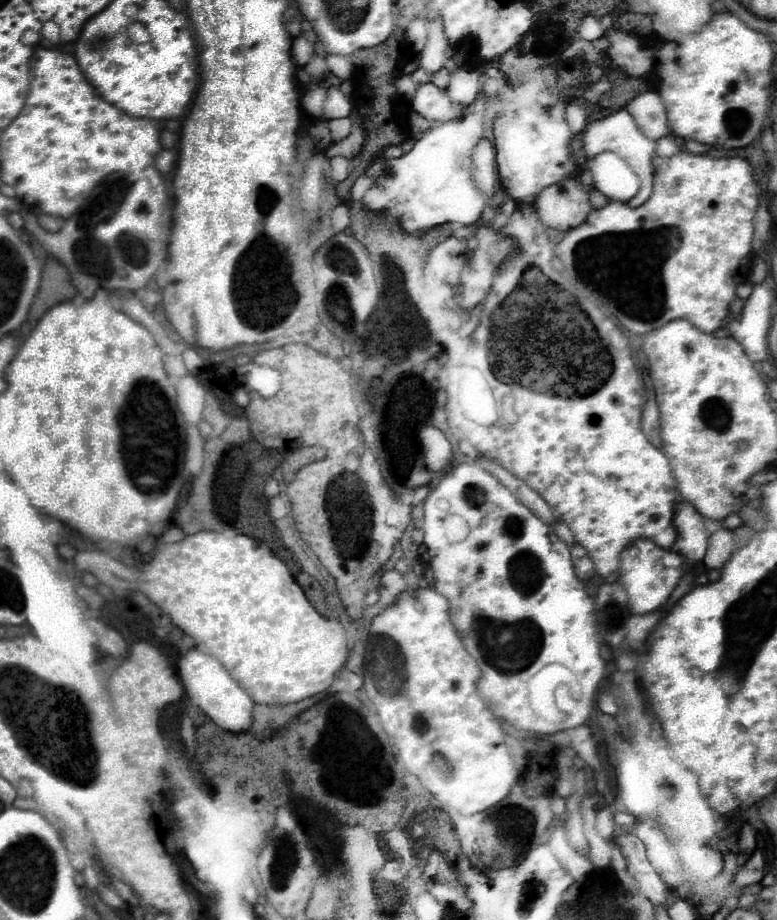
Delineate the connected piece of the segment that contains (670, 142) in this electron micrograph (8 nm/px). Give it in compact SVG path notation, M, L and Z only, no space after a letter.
M672 136L660 138L657 146L655 146L655 152L658 152L660 157L672 156L674 152L679 152L679 150L685 150L682 147L682 141Z

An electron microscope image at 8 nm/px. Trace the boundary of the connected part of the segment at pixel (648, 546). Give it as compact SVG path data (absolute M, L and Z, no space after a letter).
M637 540L633 546L621 552L621 586L629 596L629 608L633 614L649 614L661 610L683 576L685 562L679 554L663 550L651 540Z

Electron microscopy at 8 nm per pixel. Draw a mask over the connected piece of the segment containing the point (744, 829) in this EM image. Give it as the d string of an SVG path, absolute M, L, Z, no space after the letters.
M743 824L741 826L741 832L739 832L739 848L747 856L751 856L751 852L755 850L755 828L751 824Z

